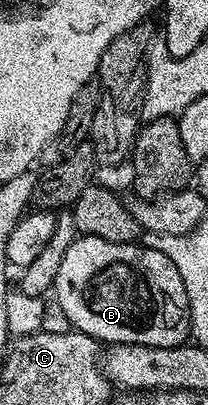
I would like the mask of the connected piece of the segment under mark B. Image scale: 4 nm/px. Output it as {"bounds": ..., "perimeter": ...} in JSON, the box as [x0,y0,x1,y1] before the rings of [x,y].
{"bounds":[52,235,191,348],"perimeter":[[[81,235],[75,236],[72,247],[68,247],[68,251],[64,251],[64,255],[56,267],[52,297],[63,308],[64,315],[68,317],[71,326],[77,332],[93,337],[99,343],[111,343],[113,345],[144,344],[151,345],[152,347],[174,348],[177,345],[187,344],[188,338],[191,336],[190,304],[188,303],[188,295],[184,291],[184,279],[180,279],[180,271],[174,266],[172,259],[168,259],[168,255],[164,255],[159,249],[147,249],[141,243],[121,245],[120,243],[108,243],[108,239],[96,239],[95,237],[84,237]]]}

